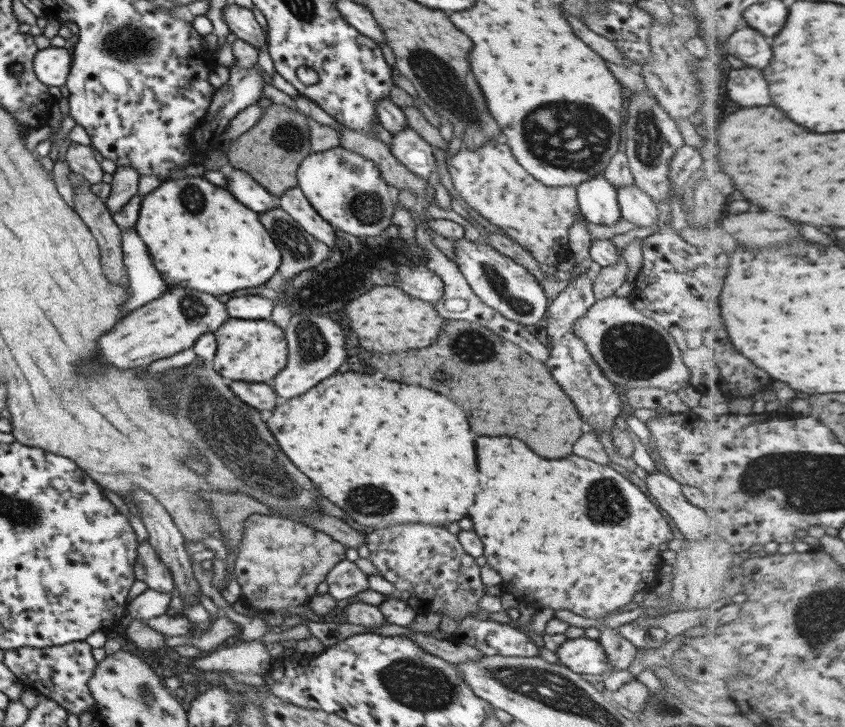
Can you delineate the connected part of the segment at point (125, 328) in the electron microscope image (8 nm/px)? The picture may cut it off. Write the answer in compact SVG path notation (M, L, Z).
M169 287L162 296L132 310L116 324L116 330L112 334L100 338L100 362L110 362L118 368L134 368L134 366L146 366L159 358L166 358L178 354L186 348L192 348L200 335L208 332L216 332L224 322L229 319L226 303L218 300L216 296L208 293L198 292L192 288Z

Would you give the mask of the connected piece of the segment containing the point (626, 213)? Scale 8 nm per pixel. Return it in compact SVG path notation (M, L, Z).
M632 184L626 188L618 188L616 192L622 218L644 228L658 225L658 205L644 190Z

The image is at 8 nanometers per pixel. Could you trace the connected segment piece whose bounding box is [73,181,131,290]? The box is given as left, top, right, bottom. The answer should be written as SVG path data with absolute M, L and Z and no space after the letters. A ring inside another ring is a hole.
M86 181L74 193L74 210L96 238L100 249L100 264L104 275L114 283L131 290L124 266L122 234L114 222L105 201L90 191Z

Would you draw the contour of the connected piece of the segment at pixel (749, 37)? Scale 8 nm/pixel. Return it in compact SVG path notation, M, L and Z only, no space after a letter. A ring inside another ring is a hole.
M744 24L731 36L725 54L734 55L760 70L766 70L774 60L774 50L768 38L749 24Z

